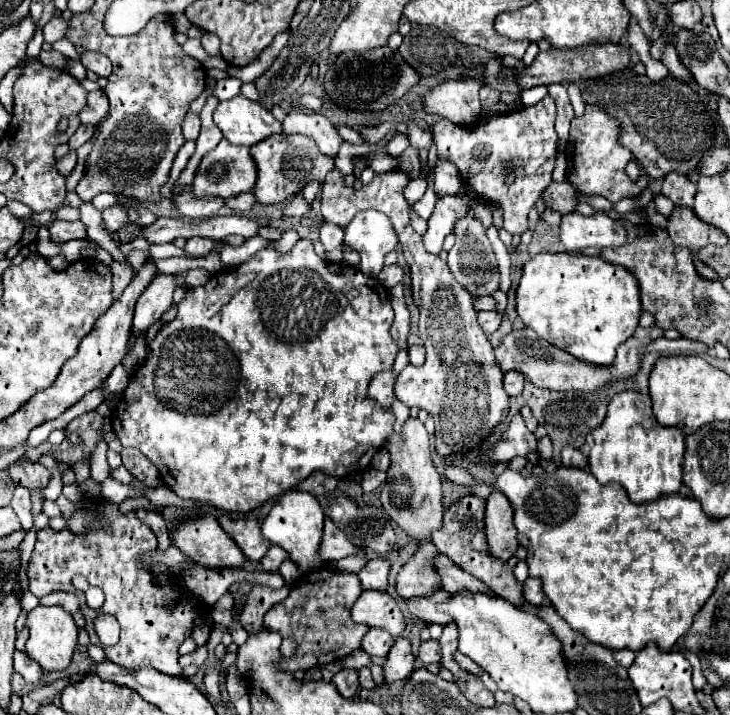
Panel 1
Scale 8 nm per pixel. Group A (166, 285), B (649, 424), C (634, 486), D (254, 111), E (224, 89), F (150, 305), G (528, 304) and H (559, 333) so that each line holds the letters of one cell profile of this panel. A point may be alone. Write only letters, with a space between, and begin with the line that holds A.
A F
B C
D
E
G H

